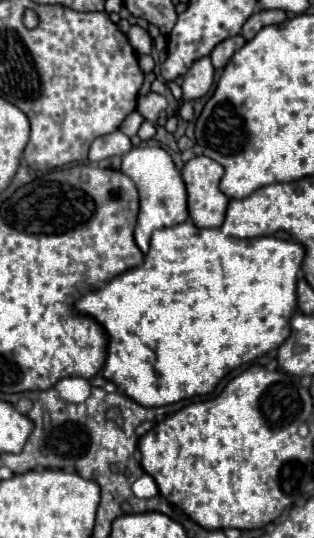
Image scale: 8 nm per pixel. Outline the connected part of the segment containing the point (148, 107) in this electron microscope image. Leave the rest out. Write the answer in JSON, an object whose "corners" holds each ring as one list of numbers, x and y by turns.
{"corners":[[148,92,146,96,140,96,138,98,138,112,148,120,148,122,156,122,158,120,158,114,160,110,164,110,168,106,166,98,156,94,156,92]]}

